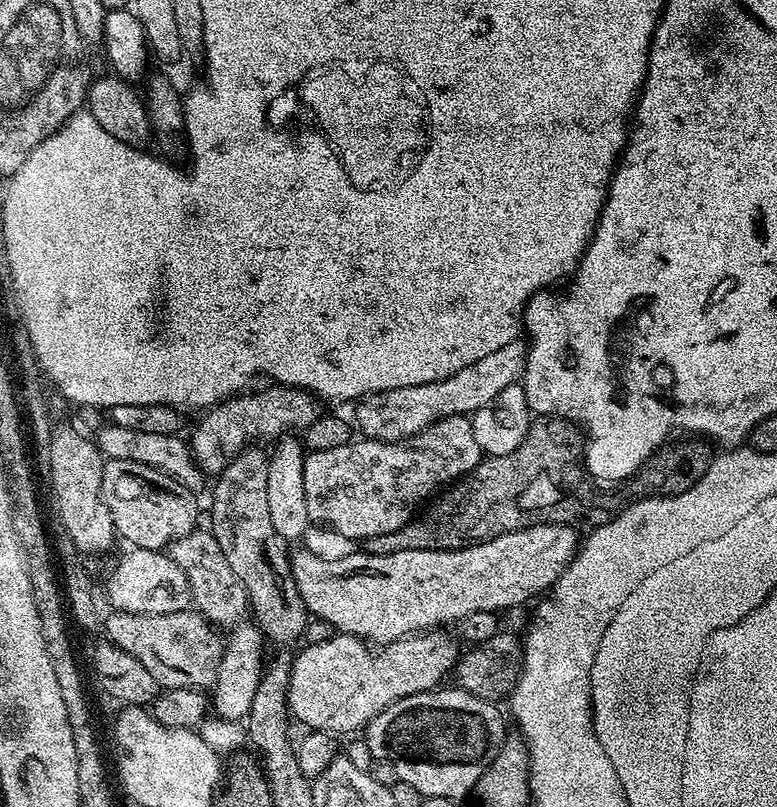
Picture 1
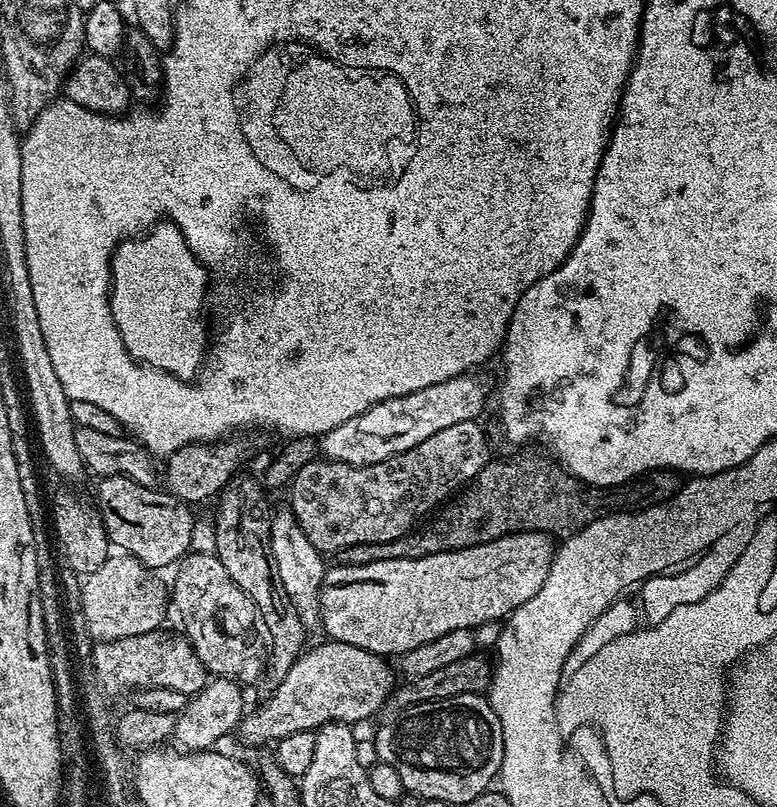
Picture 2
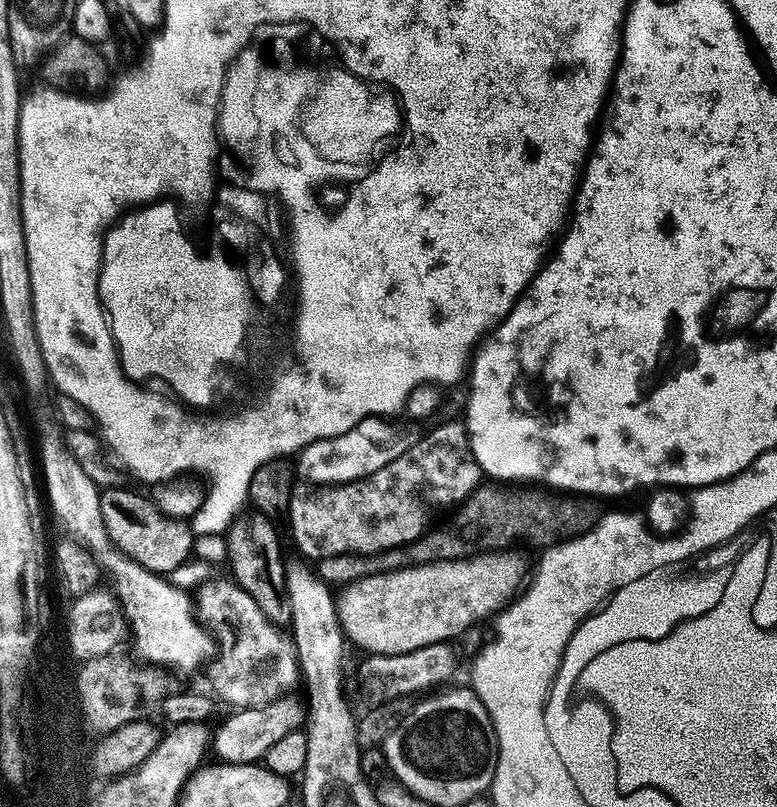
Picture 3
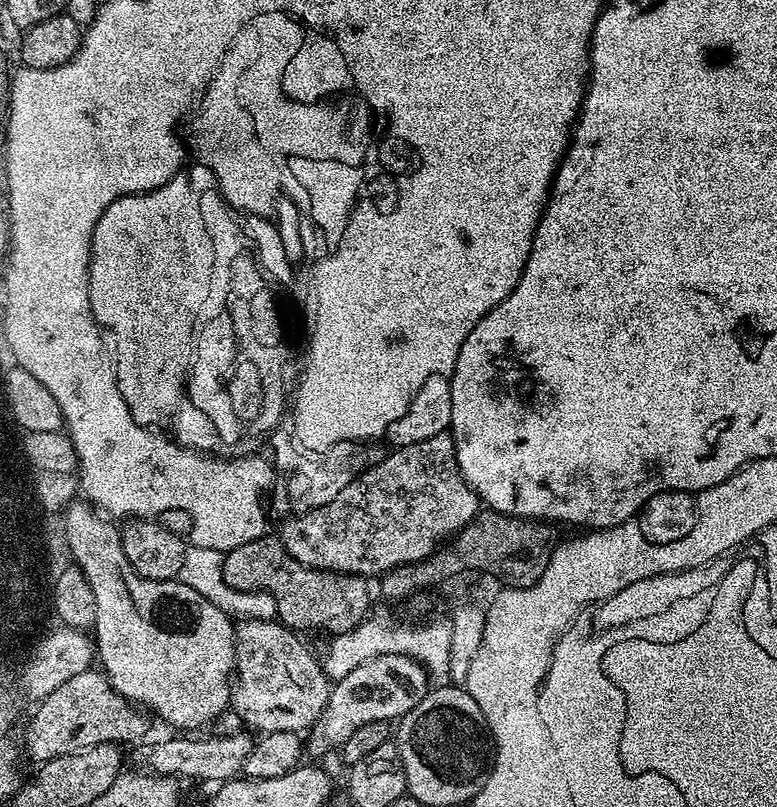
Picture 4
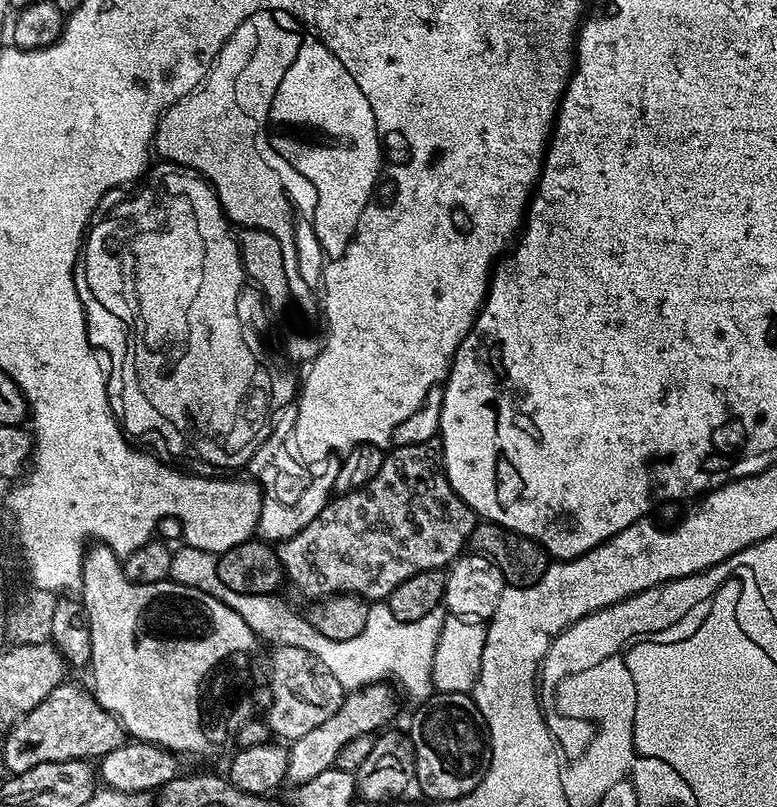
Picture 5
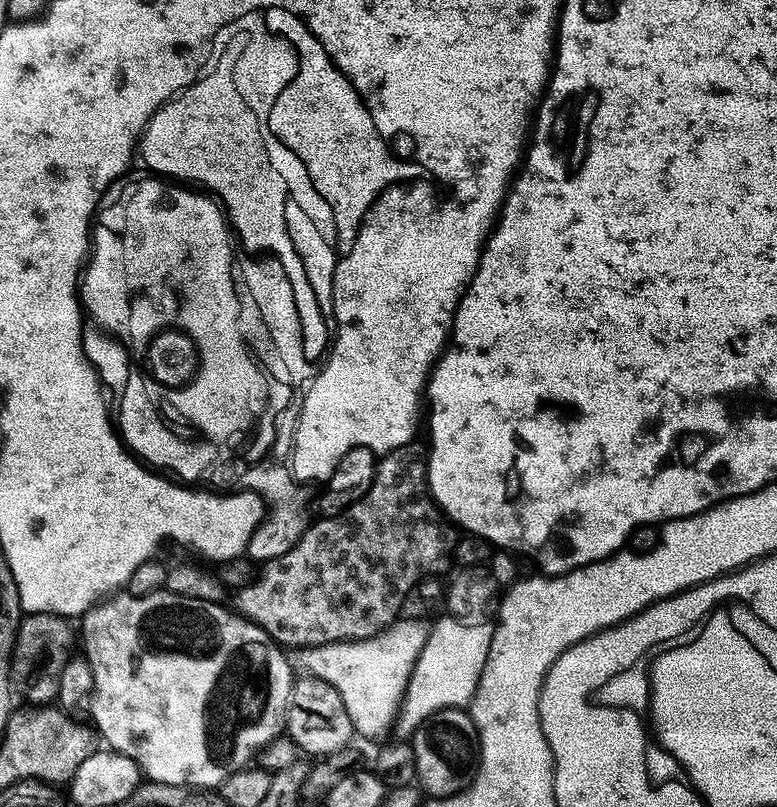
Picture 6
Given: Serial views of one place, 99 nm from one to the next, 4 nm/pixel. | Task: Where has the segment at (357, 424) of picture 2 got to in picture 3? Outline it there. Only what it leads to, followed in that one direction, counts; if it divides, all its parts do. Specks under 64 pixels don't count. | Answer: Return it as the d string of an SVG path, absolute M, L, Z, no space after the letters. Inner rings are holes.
M383 417L363 419L357 426L344 434L330 439L320 439L310 443L299 451L296 461L297 473L309 478L316 486L331 486L346 481L368 477L370 473L382 469L387 462L392 462L404 453L411 444L411 437L395 428L392 422Z

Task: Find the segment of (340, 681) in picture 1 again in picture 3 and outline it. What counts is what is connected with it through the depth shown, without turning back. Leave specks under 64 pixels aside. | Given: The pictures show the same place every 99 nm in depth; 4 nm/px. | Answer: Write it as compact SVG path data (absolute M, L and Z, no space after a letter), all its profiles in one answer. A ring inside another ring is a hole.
M281 698L264 708L242 708L233 711L210 736L210 752L217 761L226 764L255 764L263 761L266 750L282 738L282 734L297 731L305 723L306 708L293 698Z

